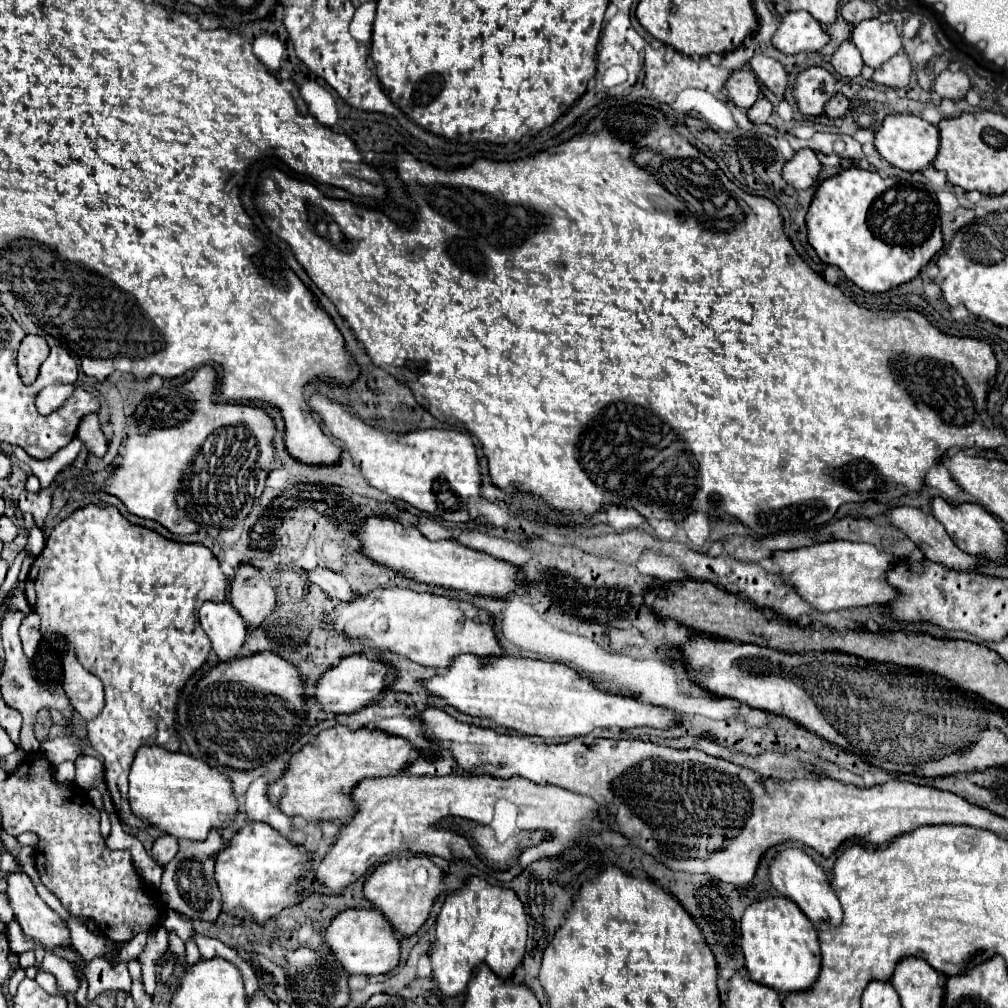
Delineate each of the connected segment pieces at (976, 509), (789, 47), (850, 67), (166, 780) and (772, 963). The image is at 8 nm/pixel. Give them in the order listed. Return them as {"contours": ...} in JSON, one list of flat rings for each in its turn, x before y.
{"contours":[[[932,498,930,500,930,508,932,508,932,514,934,518,946,528,946,532,950,534,950,538,954,540,954,544,968,552,968,554,984,554,992,560,998,560,998,562,1004,562,1006,556,1004,556,1004,550,1006,550,1006,534,1002,530,1002,526,996,522,996,518,984,510,982,506,974,504,974,502,964,502,964,504,952,504,952,502,946,502,944,498]],[[788,12,778,24,772,44,784,54,798,54,804,50,820,52,826,44,830,44,830,36,808,12]],[[844,42,834,54,832,54,832,66,840,76,856,78,862,74,864,60,858,52,858,48,852,42]],[[142,746,138,750,130,772,128,802,136,818,178,840,204,840,212,828,226,828,238,808,226,774,198,758,168,752,160,746]],[[780,896,754,900,742,916,742,952,750,978,758,984,782,992,800,992,814,984,820,970,820,946,814,924,792,904]]]}

